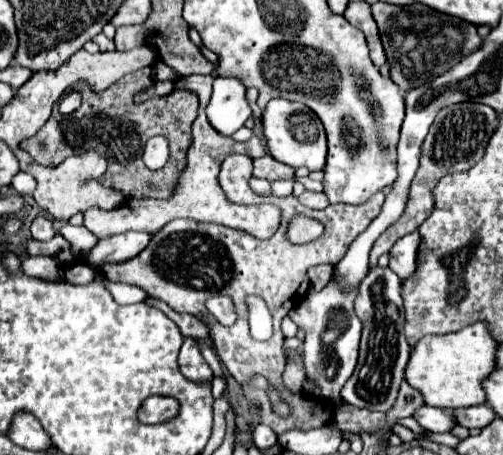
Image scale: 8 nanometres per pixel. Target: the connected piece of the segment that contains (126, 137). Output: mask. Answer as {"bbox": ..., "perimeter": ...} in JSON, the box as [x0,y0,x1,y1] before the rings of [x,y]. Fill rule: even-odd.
{"bbox":[21,67,199,197],"perimeter":[[[145,67],[145,69],[137,71],[135,75],[125,75],[121,81],[113,83],[109,89],[105,89],[101,93],[95,93],[87,85],[75,85],[75,87],[79,87],[79,91],[83,95],[81,107],[69,115],[61,115],[55,105],[53,115],[41,127],[41,131],[37,135],[33,135],[31,139],[25,139],[21,143],[21,147],[25,147],[25,151],[37,163],[47,165],[47,167],[59,165],[69,155],[75,155],[75,153],[81,153],[87,149],[95,149],[105,159],[111,159],[108,165],[115,165],[107,169],[107,173],[99,179],[100,183],[107,185],[108,188],[114,187],[118,191],[125,191],[125,193],[133,193],[135,190],[135,197],[167,197],[167,195],[171,195],[171,191],[175,187],[181,167],[185,167],[185,151],[191,143],[191,123],[193,123],[191,105],[193,105],[193,119],[195,119],[199,99],[195,93],[191,95],[189,91],[181,89],[181,91],[173,91],[165,97],[149,99],[141,105],[135,105],[133,95],[137,91],[141,91],[143,87],[149,87],[151,83],[153,83],[151,67]],[[155,135],[163,135],[169,141],[171,153],[169,153],[169,161],[165,167],[151,171],[143,163],[143,147]],[[41,143],[45,145],[43,151],[39,149]]]}

